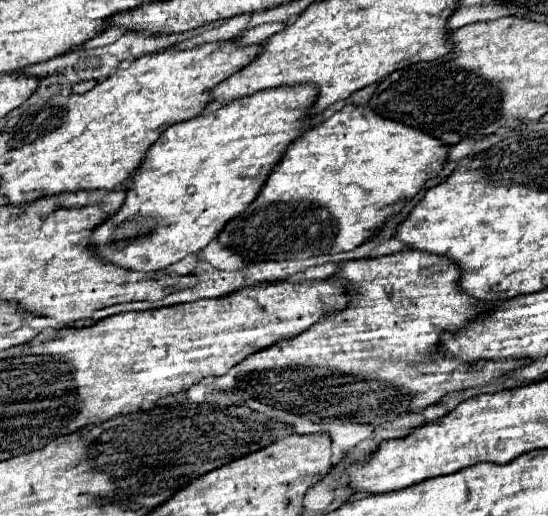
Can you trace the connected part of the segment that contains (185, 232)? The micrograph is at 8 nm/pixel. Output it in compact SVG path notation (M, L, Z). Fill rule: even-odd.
M313 86L271 88L233 100L211 114L201 114L169 126L161 132L159 142L149 146L145 158L127 180L123 206L91 232L91 252L105 262L115 262L115 266L133 272L155 272L205 248L217 238L225 222L241 214L259 194L267 174L279 162L285 148L305 130L305 116L315 96L317 90ZM143 222L151 222L151 230L133 236L141 230Z

